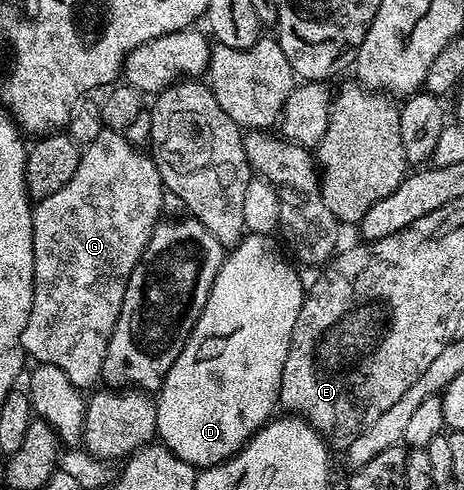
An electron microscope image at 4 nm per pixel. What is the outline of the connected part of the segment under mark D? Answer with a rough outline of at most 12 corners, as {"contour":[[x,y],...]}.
{"contour":[[267,235],[226,254],[156,438],[227,461],[279,407],[307,294]]}

